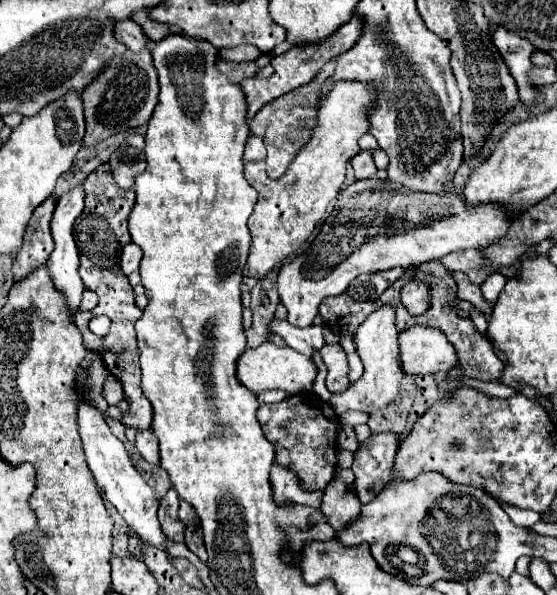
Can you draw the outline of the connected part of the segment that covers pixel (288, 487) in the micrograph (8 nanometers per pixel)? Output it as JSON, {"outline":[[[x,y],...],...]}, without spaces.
{"outline":[[[274,464],[270,468],[270,484],[274,492],[274,502],[280,508],[286,506],[308,506],[308,508],[318,508],[320,506],[320,494],[322,492],[306,492],[296,474],[288,470],[282,464]]]}

